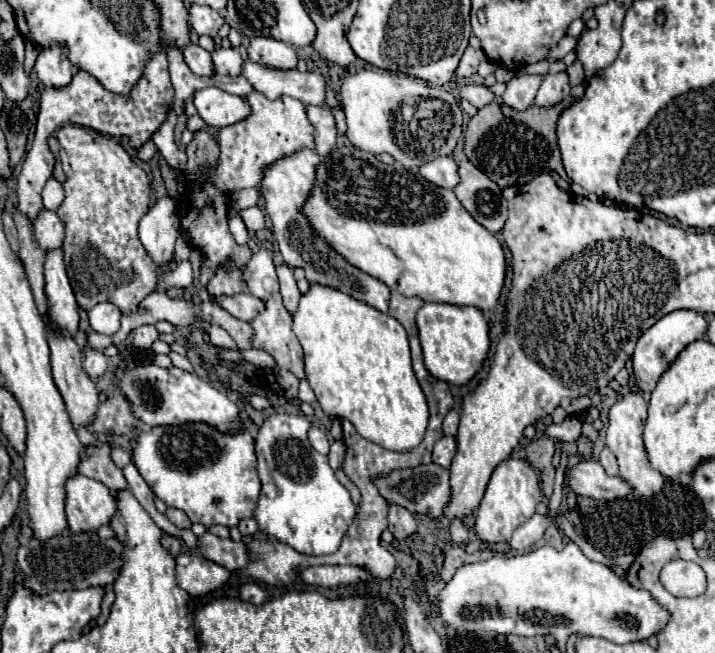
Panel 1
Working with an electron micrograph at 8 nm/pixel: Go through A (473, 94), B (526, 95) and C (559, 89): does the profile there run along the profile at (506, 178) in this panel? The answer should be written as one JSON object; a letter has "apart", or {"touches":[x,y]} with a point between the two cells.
{"A":{"touches":[487,104]},"B":{"touches":[512,107]},"C":{"touches":[549,106]}}

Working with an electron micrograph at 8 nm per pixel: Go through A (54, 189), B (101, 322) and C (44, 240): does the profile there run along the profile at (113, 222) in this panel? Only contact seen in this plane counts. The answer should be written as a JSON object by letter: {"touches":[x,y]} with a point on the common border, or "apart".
{"A":{"touches":[63,198]},"B":{"touches":[108,302]},"C":{"touches":[63,227]}}

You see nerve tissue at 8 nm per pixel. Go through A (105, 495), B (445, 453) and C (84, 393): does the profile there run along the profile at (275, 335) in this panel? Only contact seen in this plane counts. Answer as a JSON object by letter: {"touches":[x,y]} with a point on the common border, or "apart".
{"A":"apart","B":"apart","C":"apart"}

